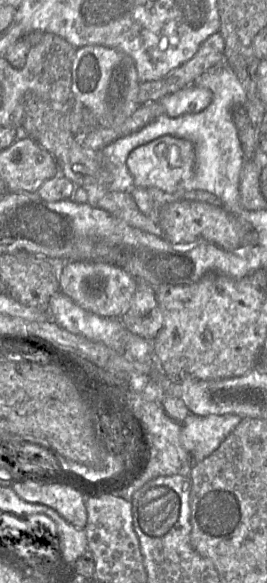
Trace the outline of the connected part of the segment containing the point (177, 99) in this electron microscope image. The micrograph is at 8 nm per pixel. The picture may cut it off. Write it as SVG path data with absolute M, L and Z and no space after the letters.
M192 84L162 97L159 101L164 106L166 115L178 117L206 109L212 101L212 92Z

